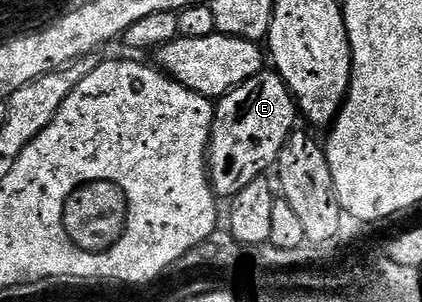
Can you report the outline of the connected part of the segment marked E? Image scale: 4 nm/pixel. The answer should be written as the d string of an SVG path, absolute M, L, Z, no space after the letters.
M261 71L215 102L212 134L208 140L208 179L217 198L236 197L246 187L250 187L254 179L265 176L275 166L286 139L297 128L296 117L298 121L296 100L292 98L286 83L275 71Z

